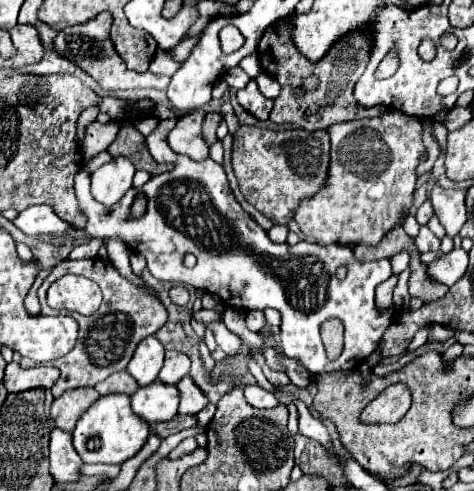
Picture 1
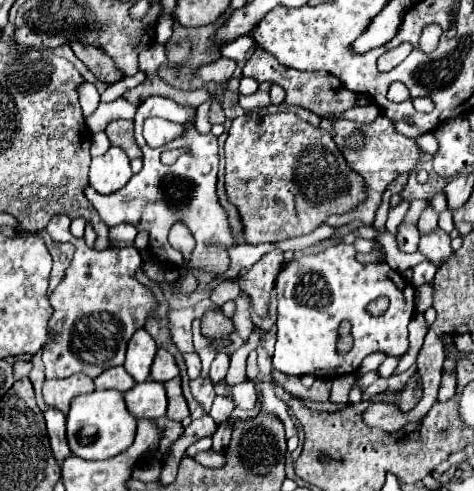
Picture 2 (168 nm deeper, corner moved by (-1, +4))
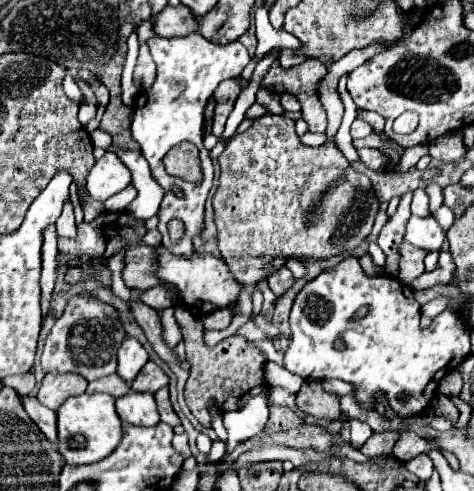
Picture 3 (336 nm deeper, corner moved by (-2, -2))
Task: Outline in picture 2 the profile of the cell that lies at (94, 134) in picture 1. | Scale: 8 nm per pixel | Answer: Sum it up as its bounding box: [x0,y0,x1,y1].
[78,83,100,119]

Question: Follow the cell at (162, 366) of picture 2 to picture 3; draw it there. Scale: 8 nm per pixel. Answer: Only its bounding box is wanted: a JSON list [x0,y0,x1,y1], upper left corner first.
[131,361,169,393]

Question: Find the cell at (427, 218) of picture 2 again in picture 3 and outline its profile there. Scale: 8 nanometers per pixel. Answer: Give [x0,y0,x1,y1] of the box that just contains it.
[411,189,429,217]

